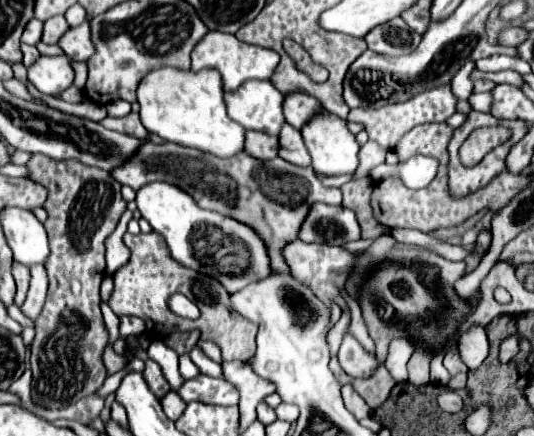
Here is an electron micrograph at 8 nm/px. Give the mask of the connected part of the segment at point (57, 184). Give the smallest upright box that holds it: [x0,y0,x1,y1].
[27,153,127,409]

